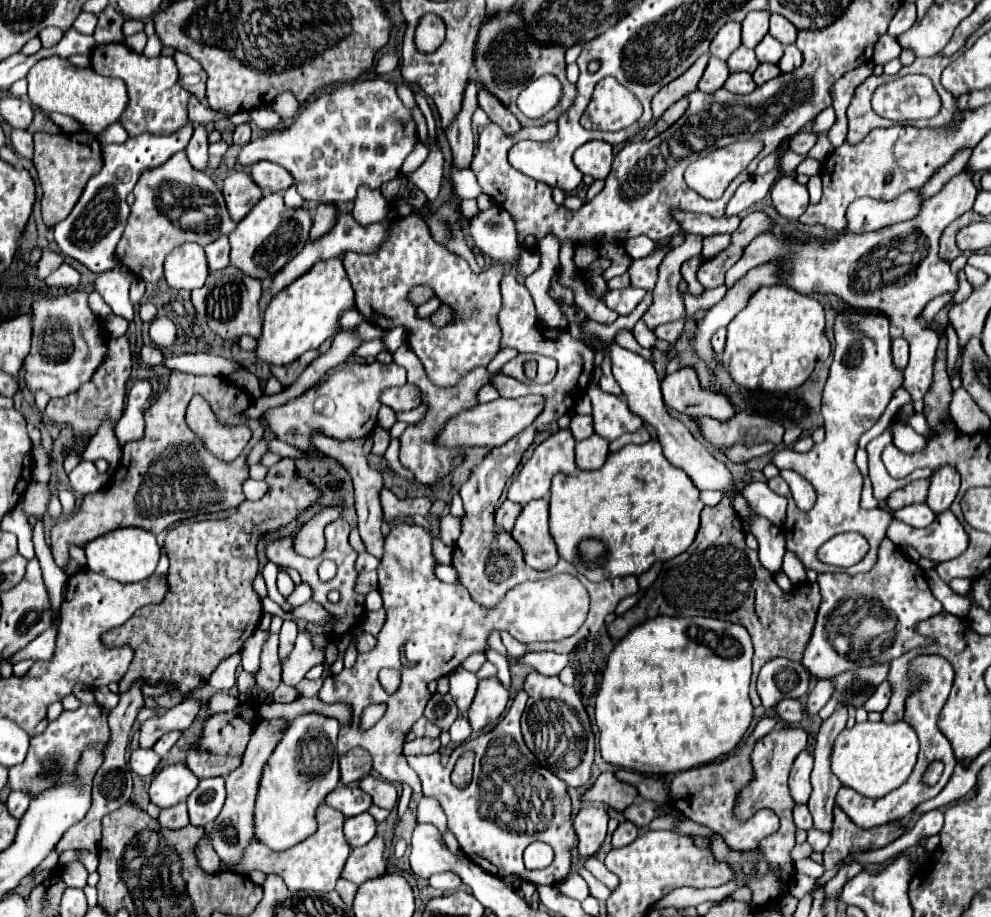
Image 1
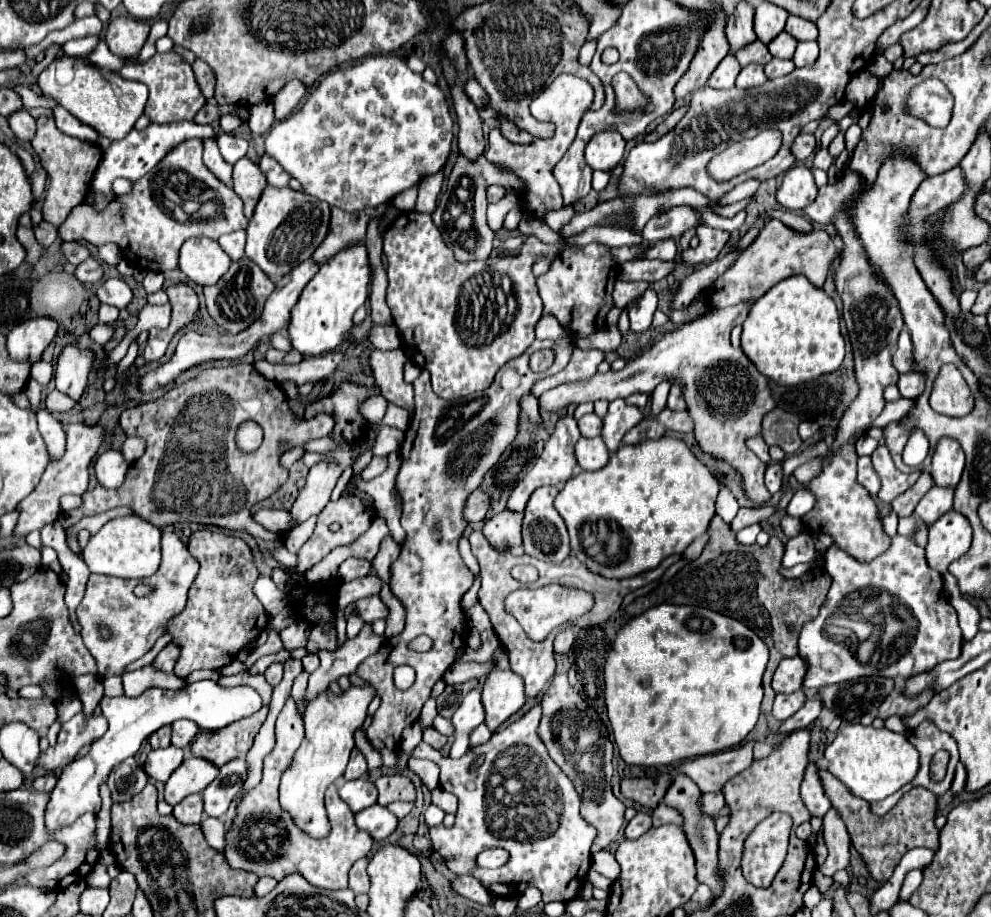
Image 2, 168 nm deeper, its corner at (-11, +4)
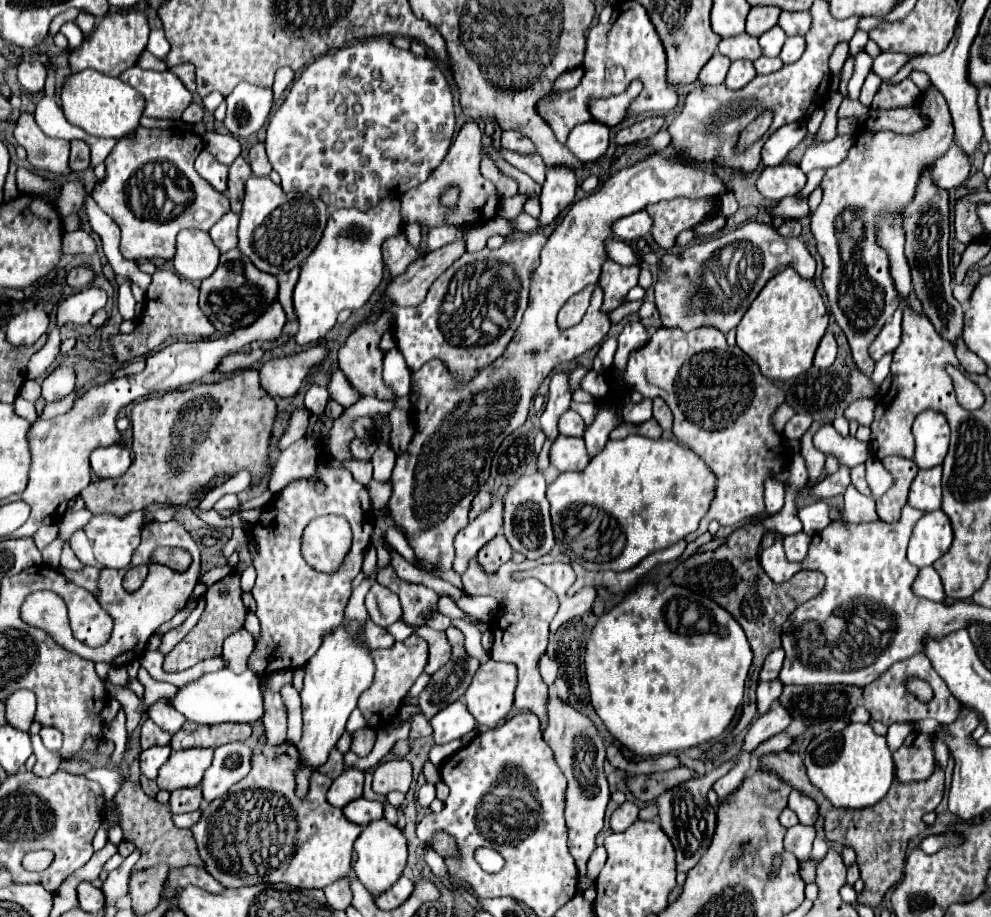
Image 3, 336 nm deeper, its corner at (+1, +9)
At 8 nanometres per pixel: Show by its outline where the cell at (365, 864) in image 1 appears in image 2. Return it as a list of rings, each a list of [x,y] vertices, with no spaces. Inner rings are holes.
[[[360,859],[352,865],[350,869],[350,883],[348,887],[360,895],[360,893],[368,893],[368,887],[370,887],[370,879],[368,879],[368,873],[366,873],[366,867],[368,867],[368,859]]]

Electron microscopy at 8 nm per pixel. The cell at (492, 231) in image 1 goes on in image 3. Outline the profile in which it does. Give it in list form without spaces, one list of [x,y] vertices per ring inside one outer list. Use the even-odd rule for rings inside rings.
[[[518,196],[502,200],[498,206],[498,216],[508,218],[508,220],[514,220],[520,212],[522,212],[522,198],[518,198]]]

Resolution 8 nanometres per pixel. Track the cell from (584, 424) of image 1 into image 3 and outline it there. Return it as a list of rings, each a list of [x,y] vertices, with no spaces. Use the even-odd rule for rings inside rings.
[[[574,410],[564,412],[564,416],[558,422],[558,430],[562,436],[582,436],[584,434],[584,420],[580,418],[580,414],[576,414]]]

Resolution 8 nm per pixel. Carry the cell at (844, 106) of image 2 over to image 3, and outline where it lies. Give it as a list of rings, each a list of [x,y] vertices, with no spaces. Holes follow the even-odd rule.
[[[882,52],[874,64],[872,64],[872,72],[878,74],[882,80],[892,78],[906,62],[912,60],[912,54],[904,54],[904,52]]]

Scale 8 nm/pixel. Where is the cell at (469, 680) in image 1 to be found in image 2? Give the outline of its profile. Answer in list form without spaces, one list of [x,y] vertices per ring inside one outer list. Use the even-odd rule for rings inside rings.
[[[474,689],[464,697],[456,713],[452,715],[452,727],[454,727],[454,743],[450,749],[450,757],[462,757],[470,749],[470,733],[484,721],[484,707],[480,701],[480,691]]]

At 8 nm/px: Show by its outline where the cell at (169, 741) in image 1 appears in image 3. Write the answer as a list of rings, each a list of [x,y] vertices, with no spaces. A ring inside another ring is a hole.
[[[166,698],[158,700],[158,702],[150,708],[150,718],[152,718],[162,730],[166,730],[166,732],[170,732],[170,734],[176,734],[176,732],[182,728],[182,724],[186,722],[184,716],[180,716],[180,712],[176,712],[172,706],[168,706]]]

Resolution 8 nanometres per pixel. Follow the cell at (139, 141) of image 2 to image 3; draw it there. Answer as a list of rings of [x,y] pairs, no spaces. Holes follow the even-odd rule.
[[[84,136],[84,140],[90,144],[90,152],[92,152],[92,166],[102,164],[108,154],[114,150],[114,146],[118,144],[116,138],[96,138],[96,136]]]

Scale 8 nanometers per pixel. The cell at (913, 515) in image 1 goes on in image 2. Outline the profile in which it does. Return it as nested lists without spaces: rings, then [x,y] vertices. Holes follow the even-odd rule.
[[[934,485],[934,487],[920,499],[920,503],[916,505],[916,511],[914,511],[914,513],[916,513],[926,525],[932,525],[938,517],[942,517],[944,513],[948,513],[948,511],[952,509],[952,495],[954,495],[954,489]]]

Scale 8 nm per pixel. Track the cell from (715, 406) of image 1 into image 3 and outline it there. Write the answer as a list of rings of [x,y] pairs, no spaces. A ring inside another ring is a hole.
[[[654,398],[654,418],[660,422],[664,430],[672,428],[672,412],[662,398]]]

